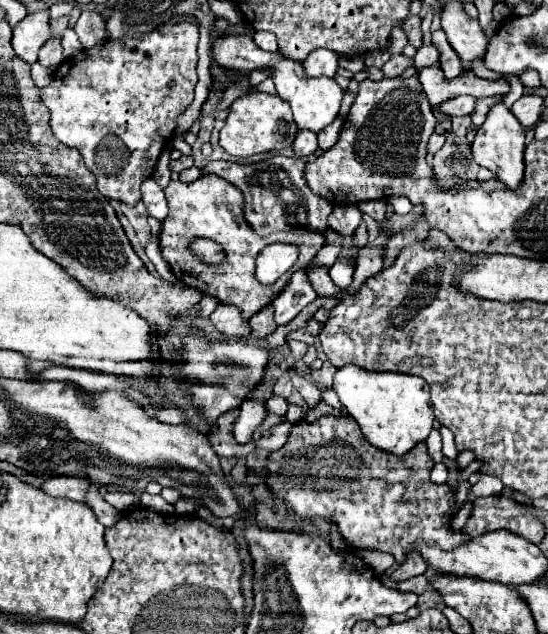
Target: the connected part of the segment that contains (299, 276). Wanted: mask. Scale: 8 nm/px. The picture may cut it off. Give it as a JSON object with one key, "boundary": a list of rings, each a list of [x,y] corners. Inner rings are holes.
{"boundary":[[[306,268],[294,272],[288,286],[272,302],[272,306],[276,310],[276,322],[292,322],[296,318],[296,314],[306,304],[310,304],[314,298],[316,298],[316,292],[308,282]]]}

